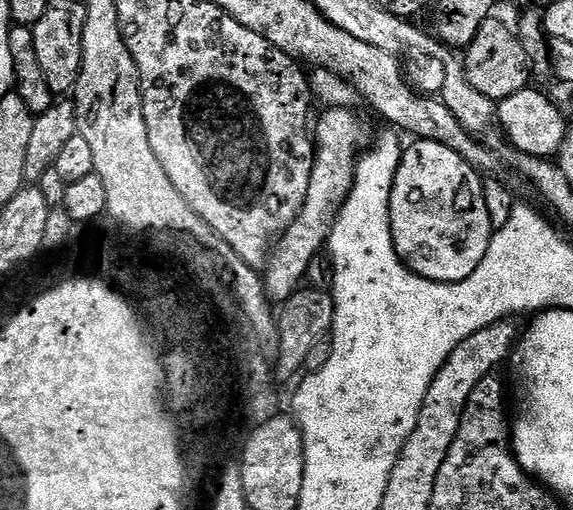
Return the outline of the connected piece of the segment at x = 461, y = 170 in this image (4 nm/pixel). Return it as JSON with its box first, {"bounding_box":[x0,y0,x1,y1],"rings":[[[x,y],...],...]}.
{"bounding_box":[389,140,495,285],"rings":[[[414,140],[412,144],[413,146],[411,146],[410,149],[408,146],[408,148],[402,152],[401,162],[395,171],[395,183],[391,191],[389,222],[391,223],[391,235],[395,243],[395,251],[399,255],[401,262],[413,273],[419,274],[419,276],[428,281],[442,281],[450,285],[453,281],[467,279],[473,274],[475,267],[479,267],[479,263],[483,263],[483,255],[487,255],[489,241],[492,239],[495,232],[491,219],[487,215],[487,203],[483,203],[483,177],[477,170],[472,169],[466,161],[459,159],[459,155],[455,155],[455,151],[451,151],[448,147],[443,147],[443,143]]]}

